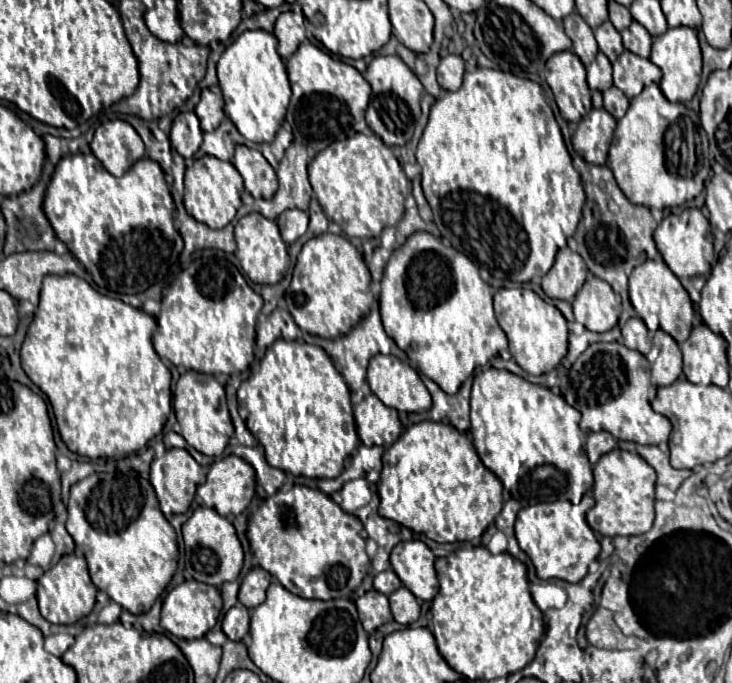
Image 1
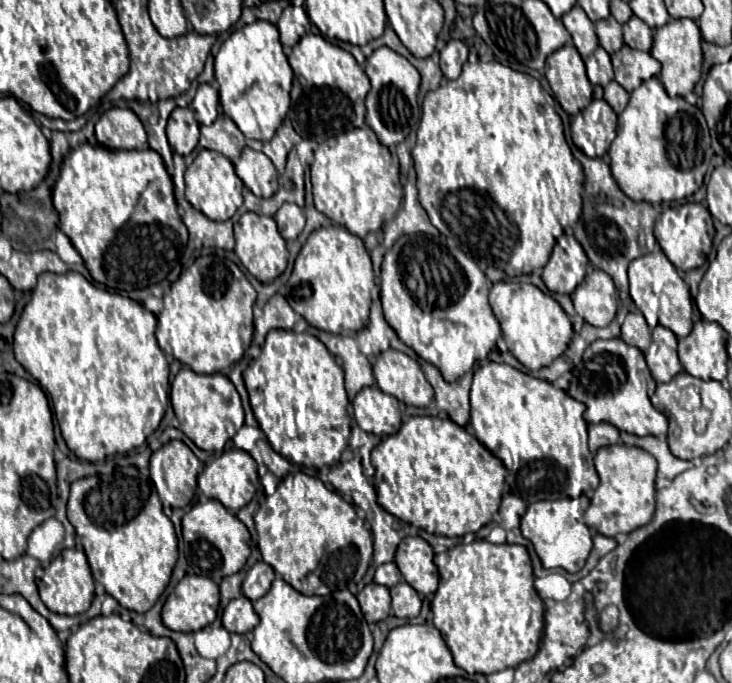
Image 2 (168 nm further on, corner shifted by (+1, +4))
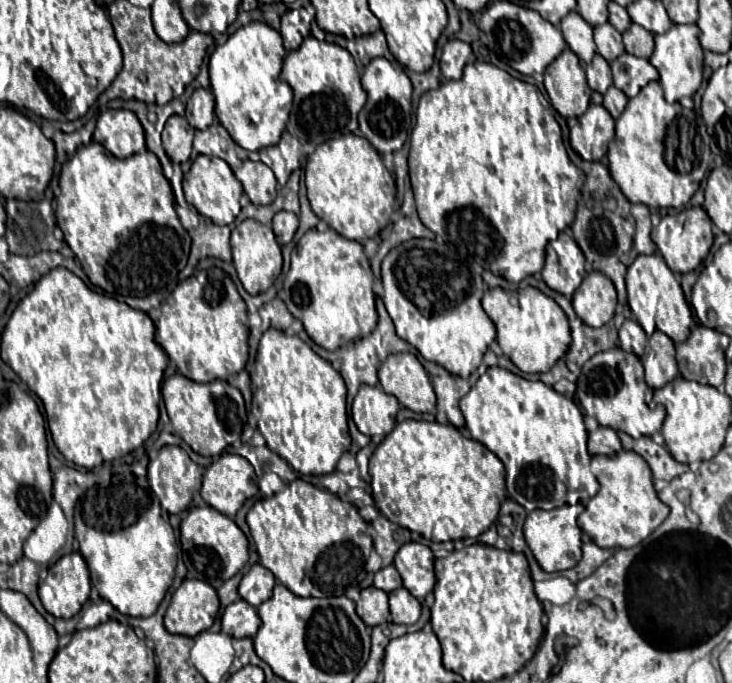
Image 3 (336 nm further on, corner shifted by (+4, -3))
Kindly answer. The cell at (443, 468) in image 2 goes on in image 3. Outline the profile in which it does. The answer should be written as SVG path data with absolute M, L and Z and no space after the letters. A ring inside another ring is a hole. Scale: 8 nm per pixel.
M407 419L403 423L397 423L397 427L379 443L375 453L371 455L369 475L377 509L391 523L397 523L437 543L479 537L493 525L507 495L505 467L499 457L479 441L463 437L453 425L441 425L437 421Z

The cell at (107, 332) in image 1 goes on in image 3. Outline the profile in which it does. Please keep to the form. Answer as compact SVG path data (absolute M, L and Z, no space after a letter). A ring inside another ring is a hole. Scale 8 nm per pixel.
M65 267L51 269L17 305L3 331L1 357L43 401L53 441L61 455L85 469L119 459L151 435L159 419L165 351L153 341L155 325L147 313L89 289Z

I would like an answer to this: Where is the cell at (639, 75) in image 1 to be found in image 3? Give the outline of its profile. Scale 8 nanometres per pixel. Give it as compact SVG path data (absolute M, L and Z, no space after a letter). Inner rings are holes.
M629 53L617 57L611 63L611 71L613 71L615 87L621 89L627 97L635 97L649 81L659 79L657 69L647 59Z

